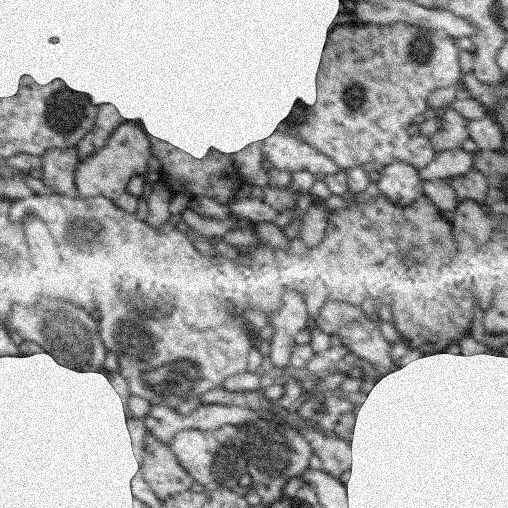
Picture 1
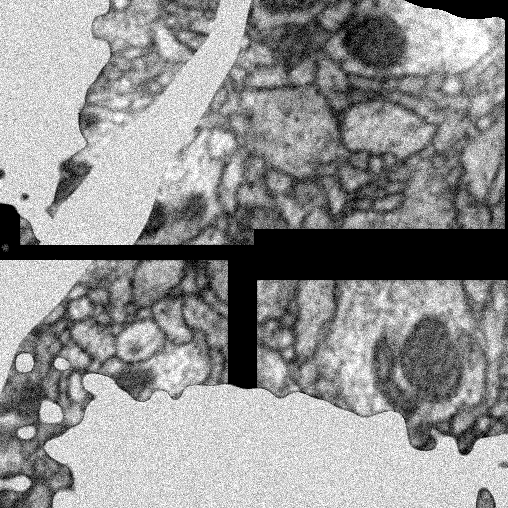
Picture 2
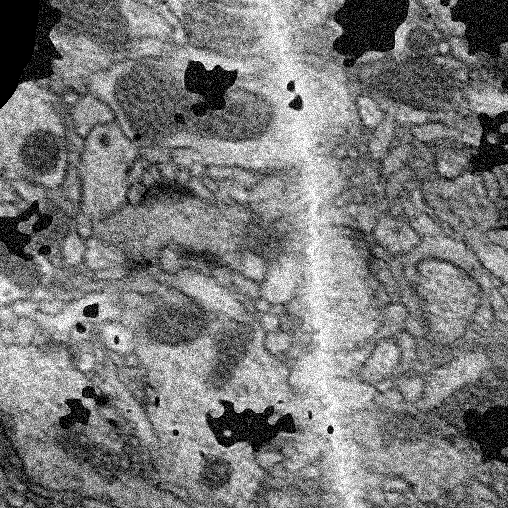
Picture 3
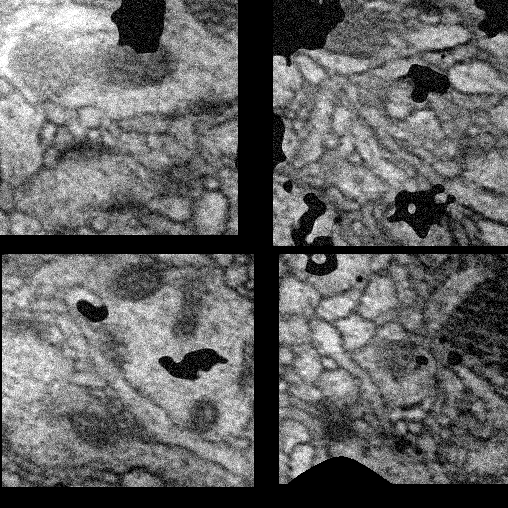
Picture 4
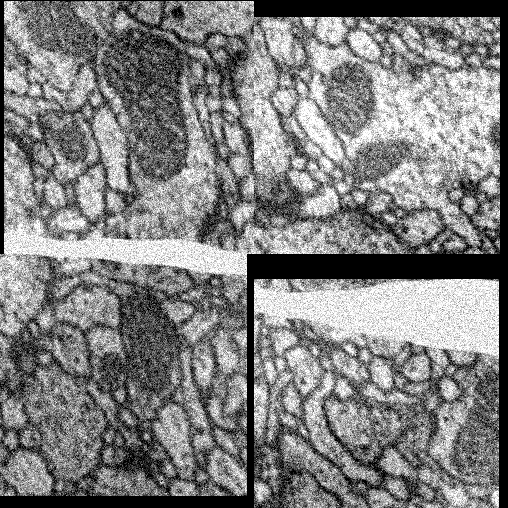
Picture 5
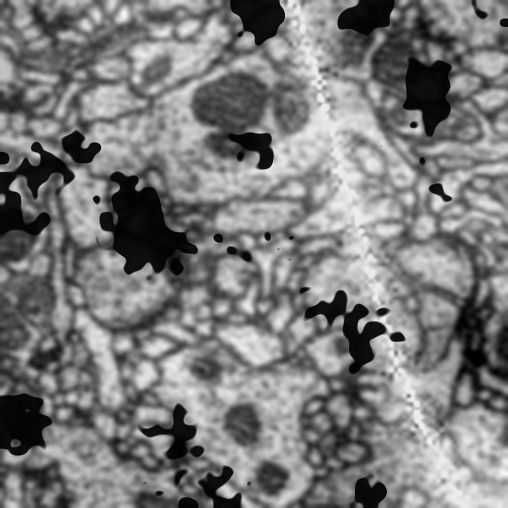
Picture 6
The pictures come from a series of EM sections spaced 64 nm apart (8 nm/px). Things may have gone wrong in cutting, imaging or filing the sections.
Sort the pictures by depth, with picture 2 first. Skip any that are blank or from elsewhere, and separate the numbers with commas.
2, 6, 1, 4, 3, 5

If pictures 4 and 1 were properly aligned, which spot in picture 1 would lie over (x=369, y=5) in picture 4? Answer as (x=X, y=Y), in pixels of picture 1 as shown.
(x=251, y=469)

